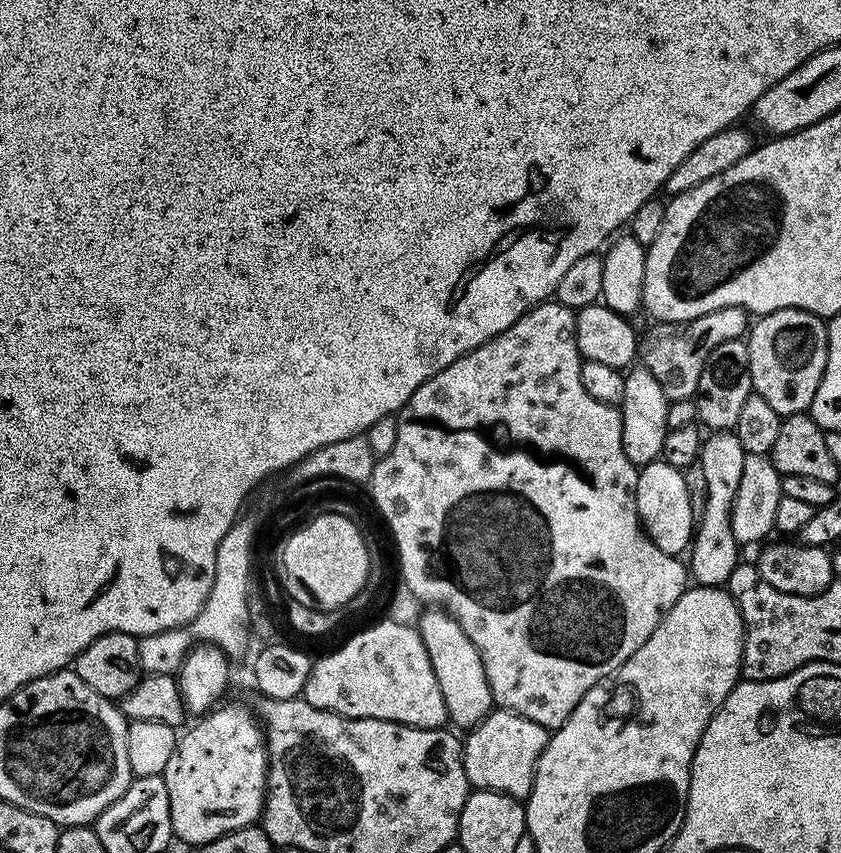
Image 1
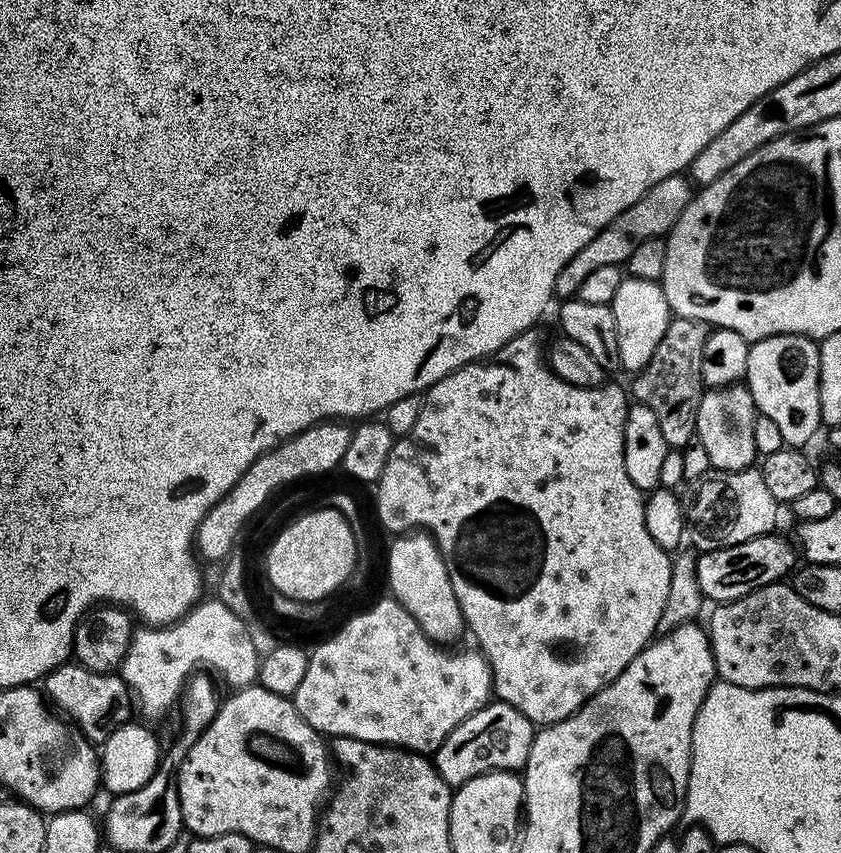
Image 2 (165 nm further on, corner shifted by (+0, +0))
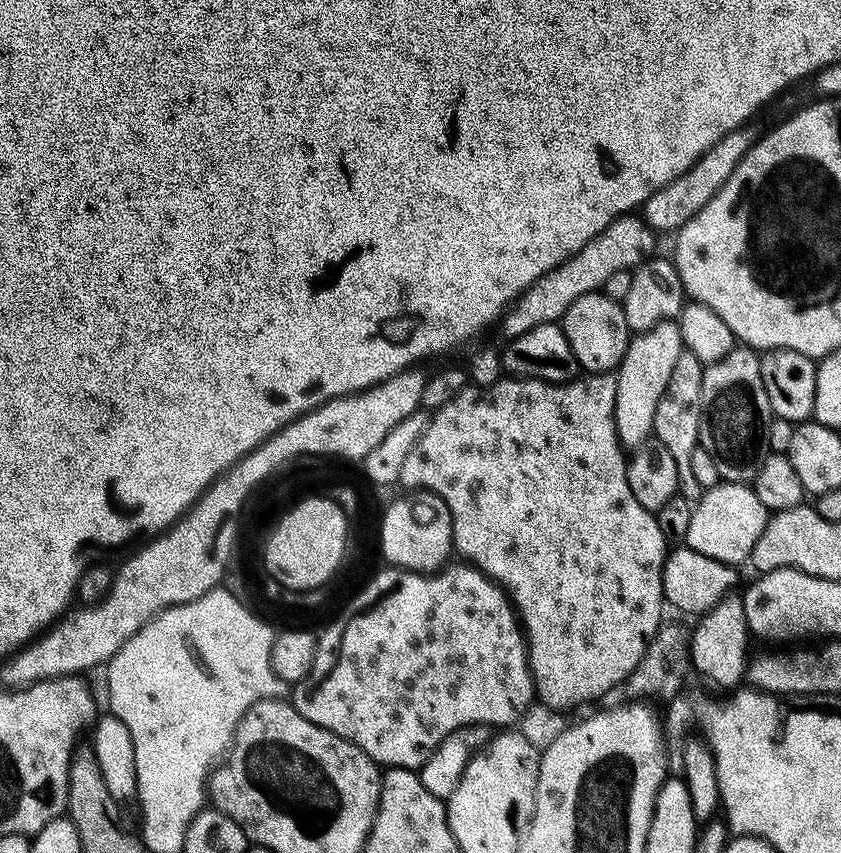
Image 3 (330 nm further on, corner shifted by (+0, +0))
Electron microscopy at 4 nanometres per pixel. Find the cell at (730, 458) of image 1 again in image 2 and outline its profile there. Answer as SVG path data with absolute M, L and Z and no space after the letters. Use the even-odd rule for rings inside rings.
M743 383L708 388L705 391L696 411L695 439L706 446L706 458L710 458L713 469L751 468L757 463L758 453L754 446L754 422L757 415L754 398Z

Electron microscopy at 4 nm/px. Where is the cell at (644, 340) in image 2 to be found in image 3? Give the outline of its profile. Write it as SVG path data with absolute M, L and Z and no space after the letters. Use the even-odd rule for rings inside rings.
M663 320L658 326L637 332L629 339L626 354L615 373L616 405L612 415L616 419L616 434L625 449L634 449L653 435L654 410L658 410L666 382L670 382L674 362L678 362L685 350L676 320Z

